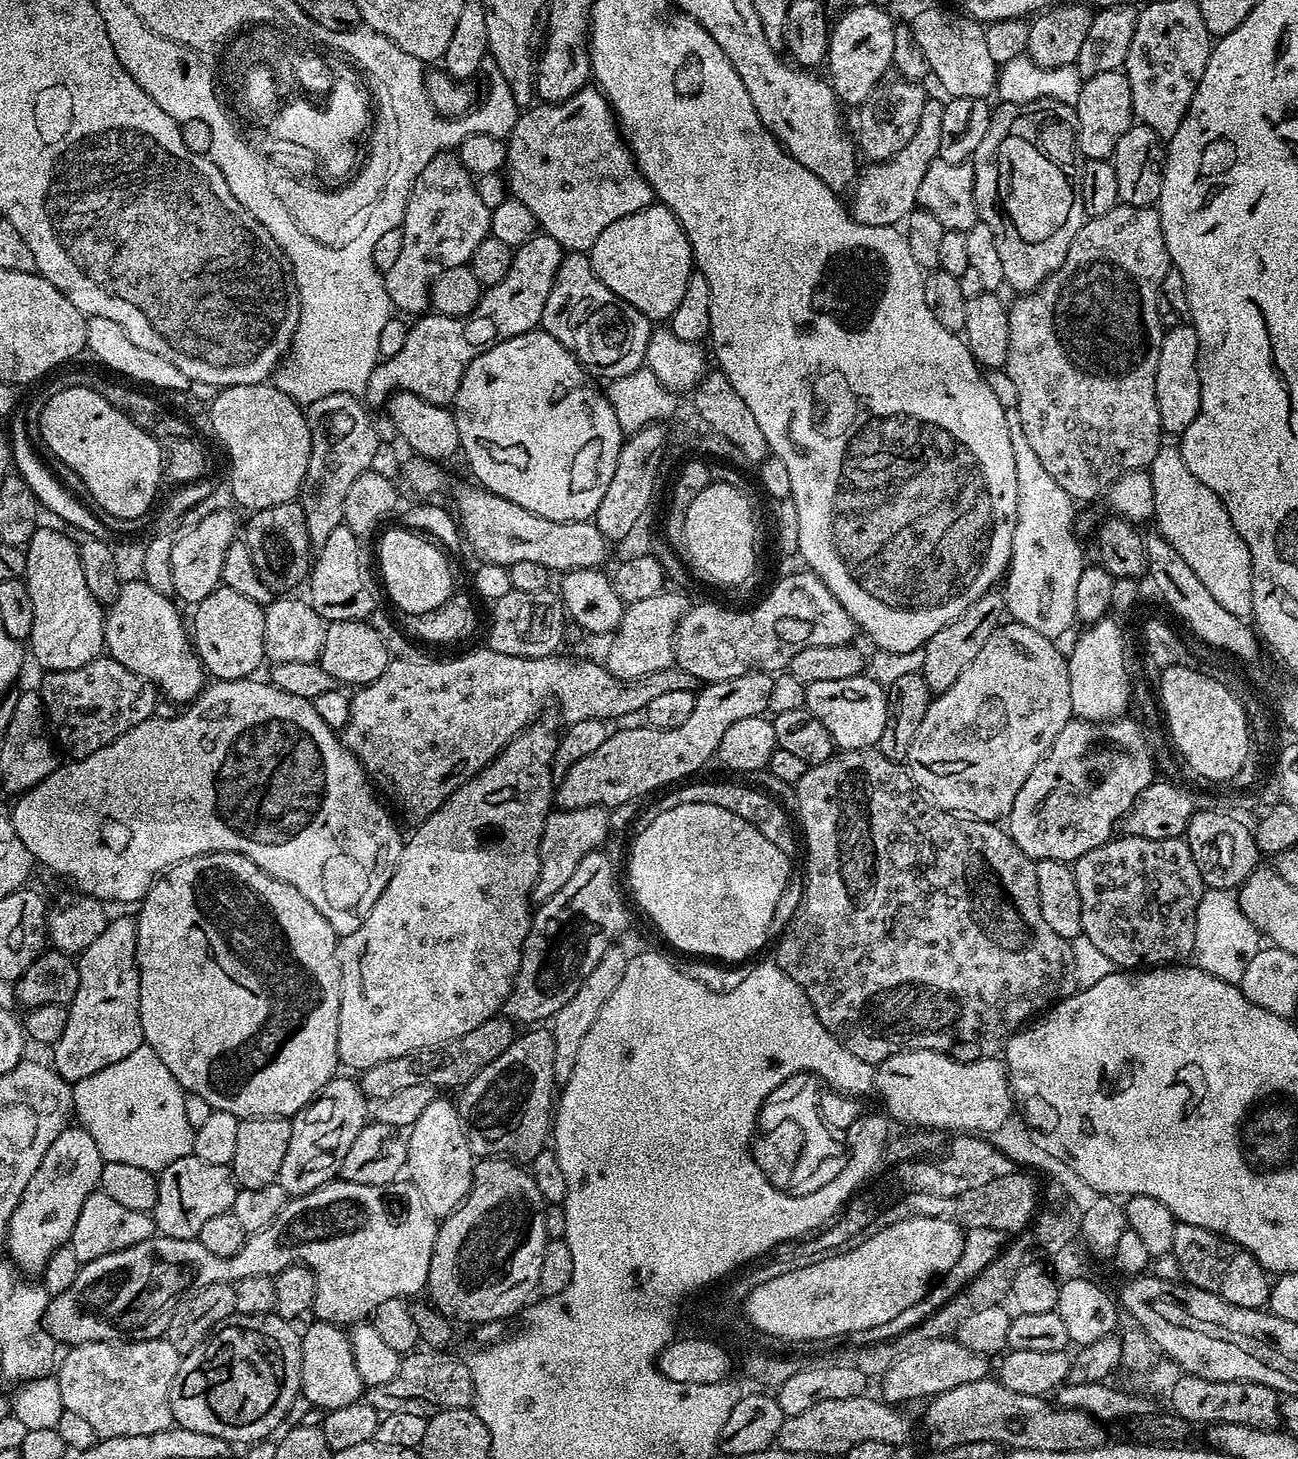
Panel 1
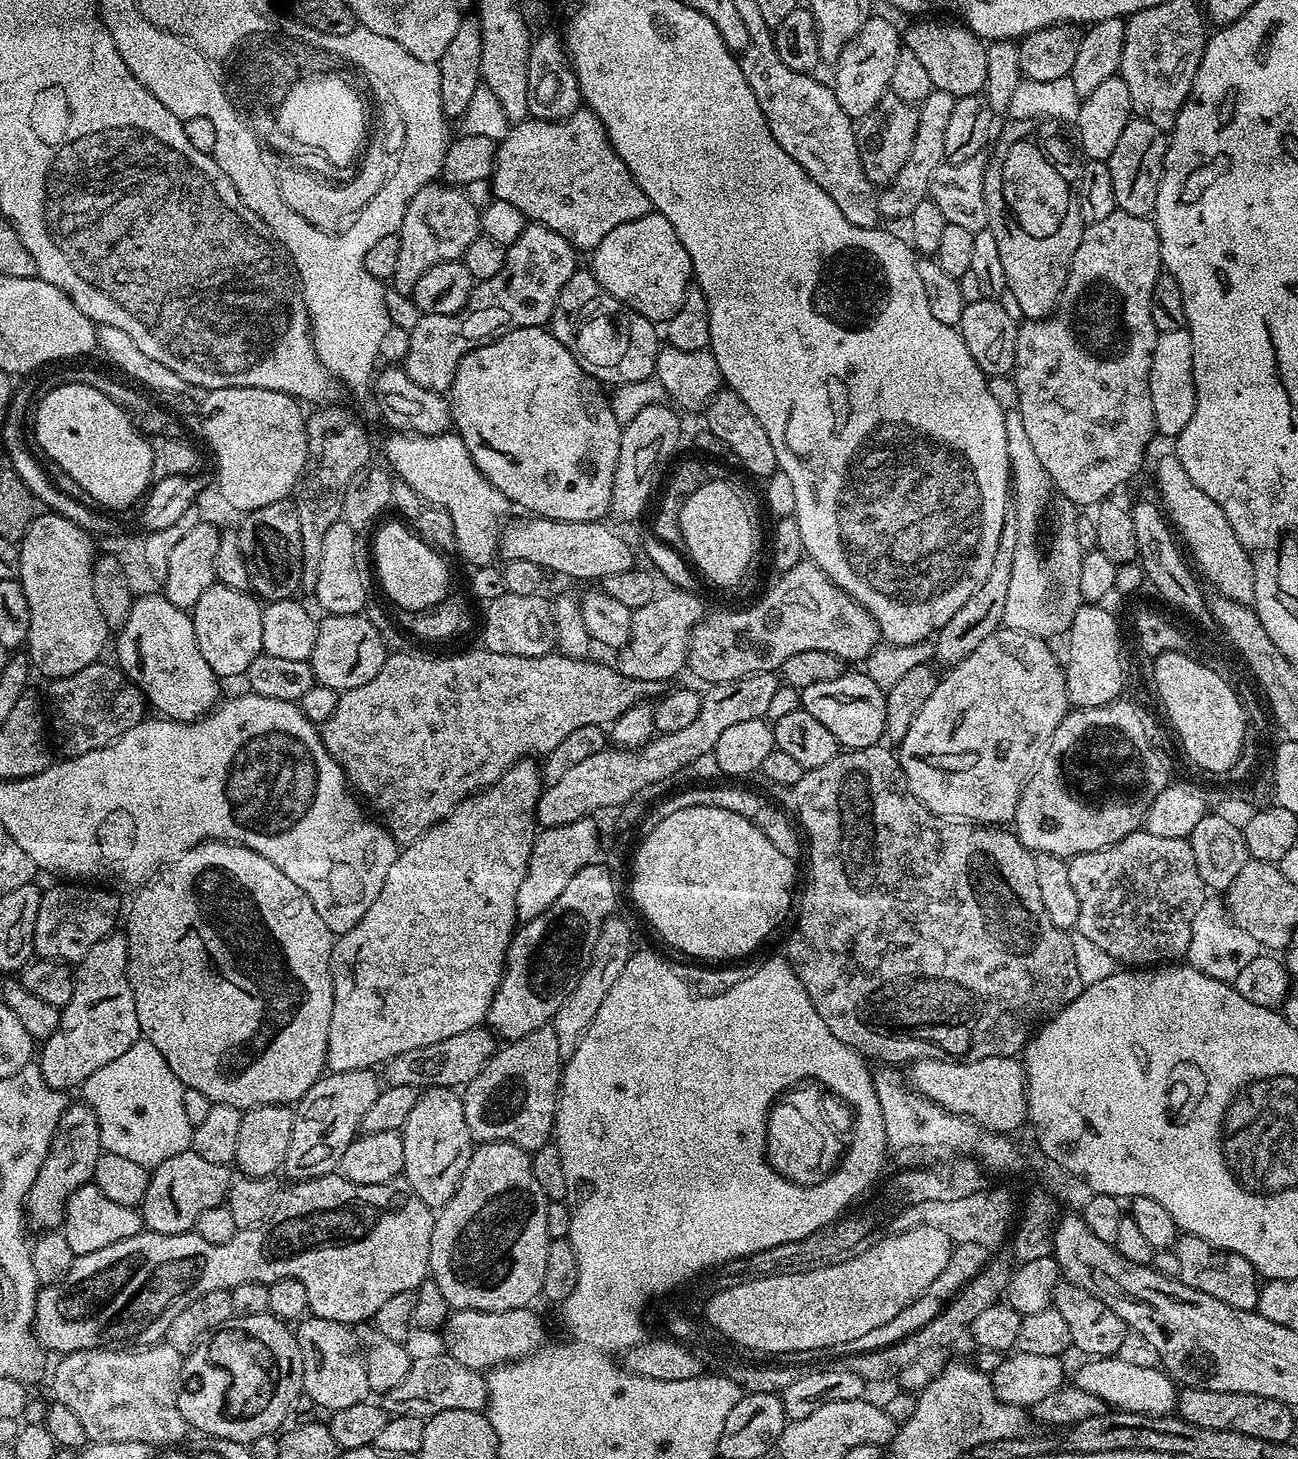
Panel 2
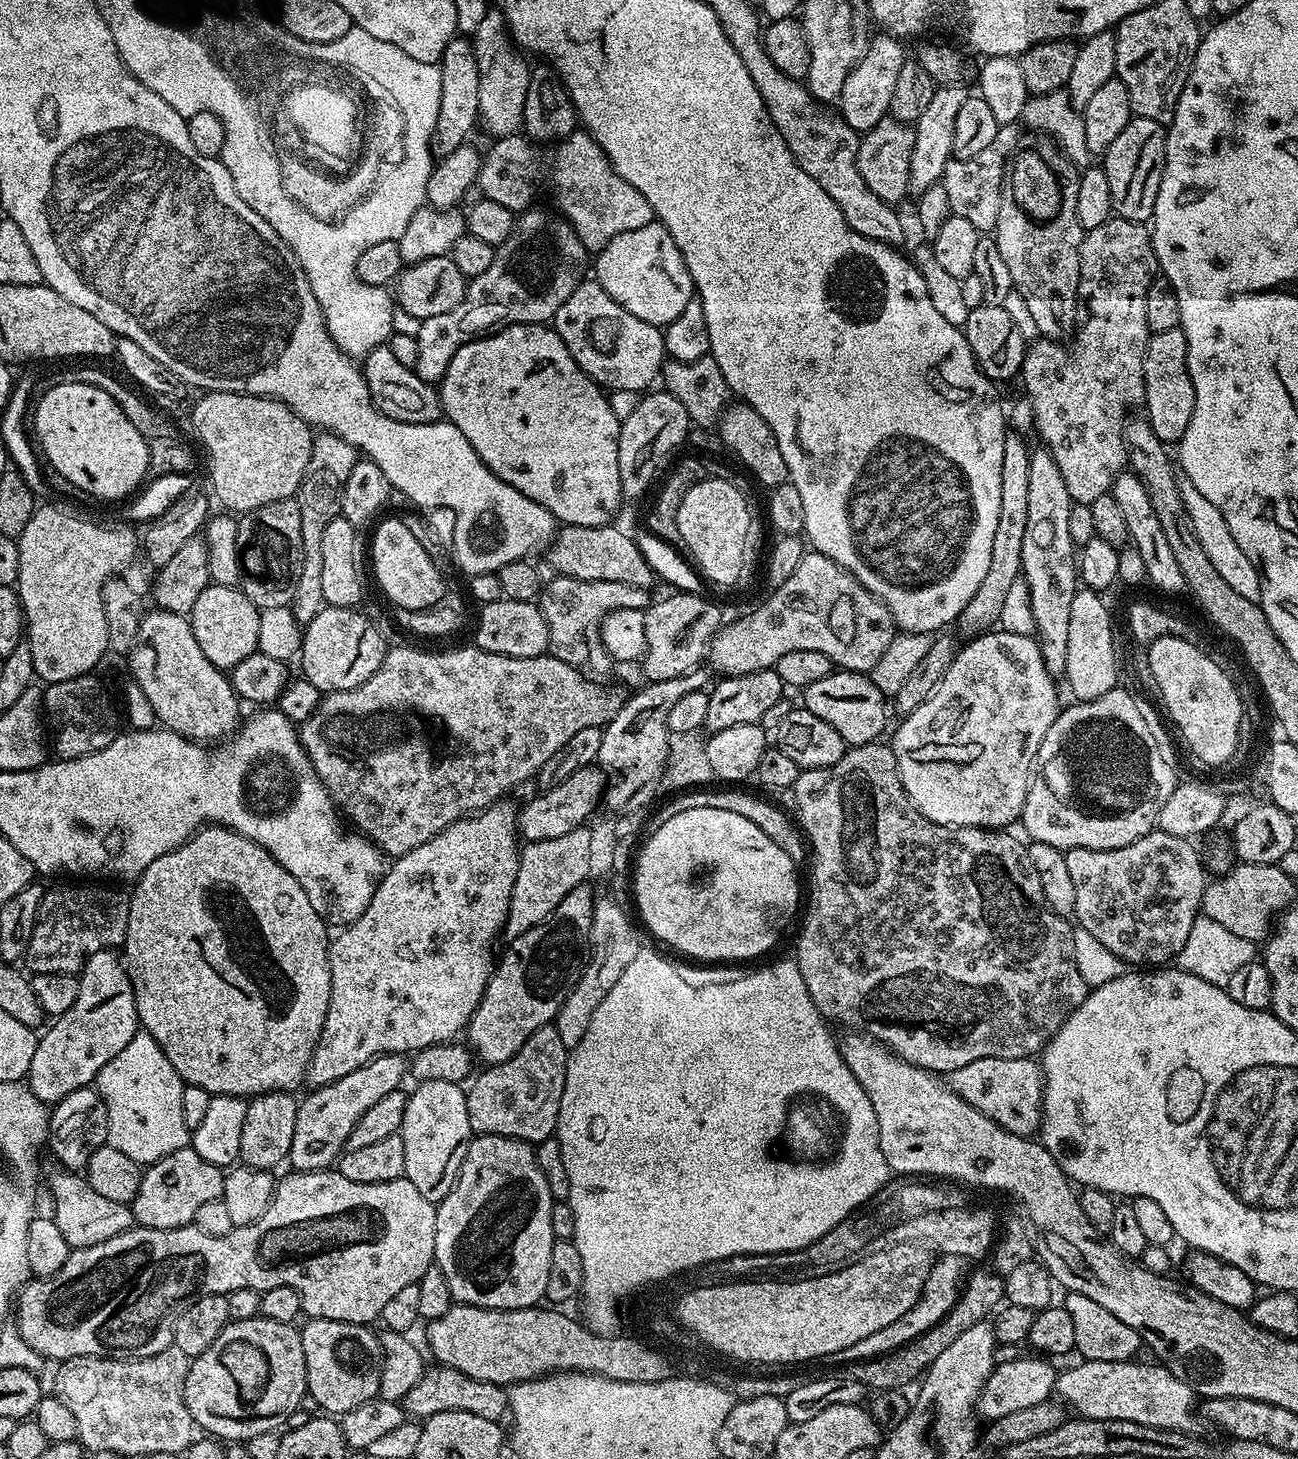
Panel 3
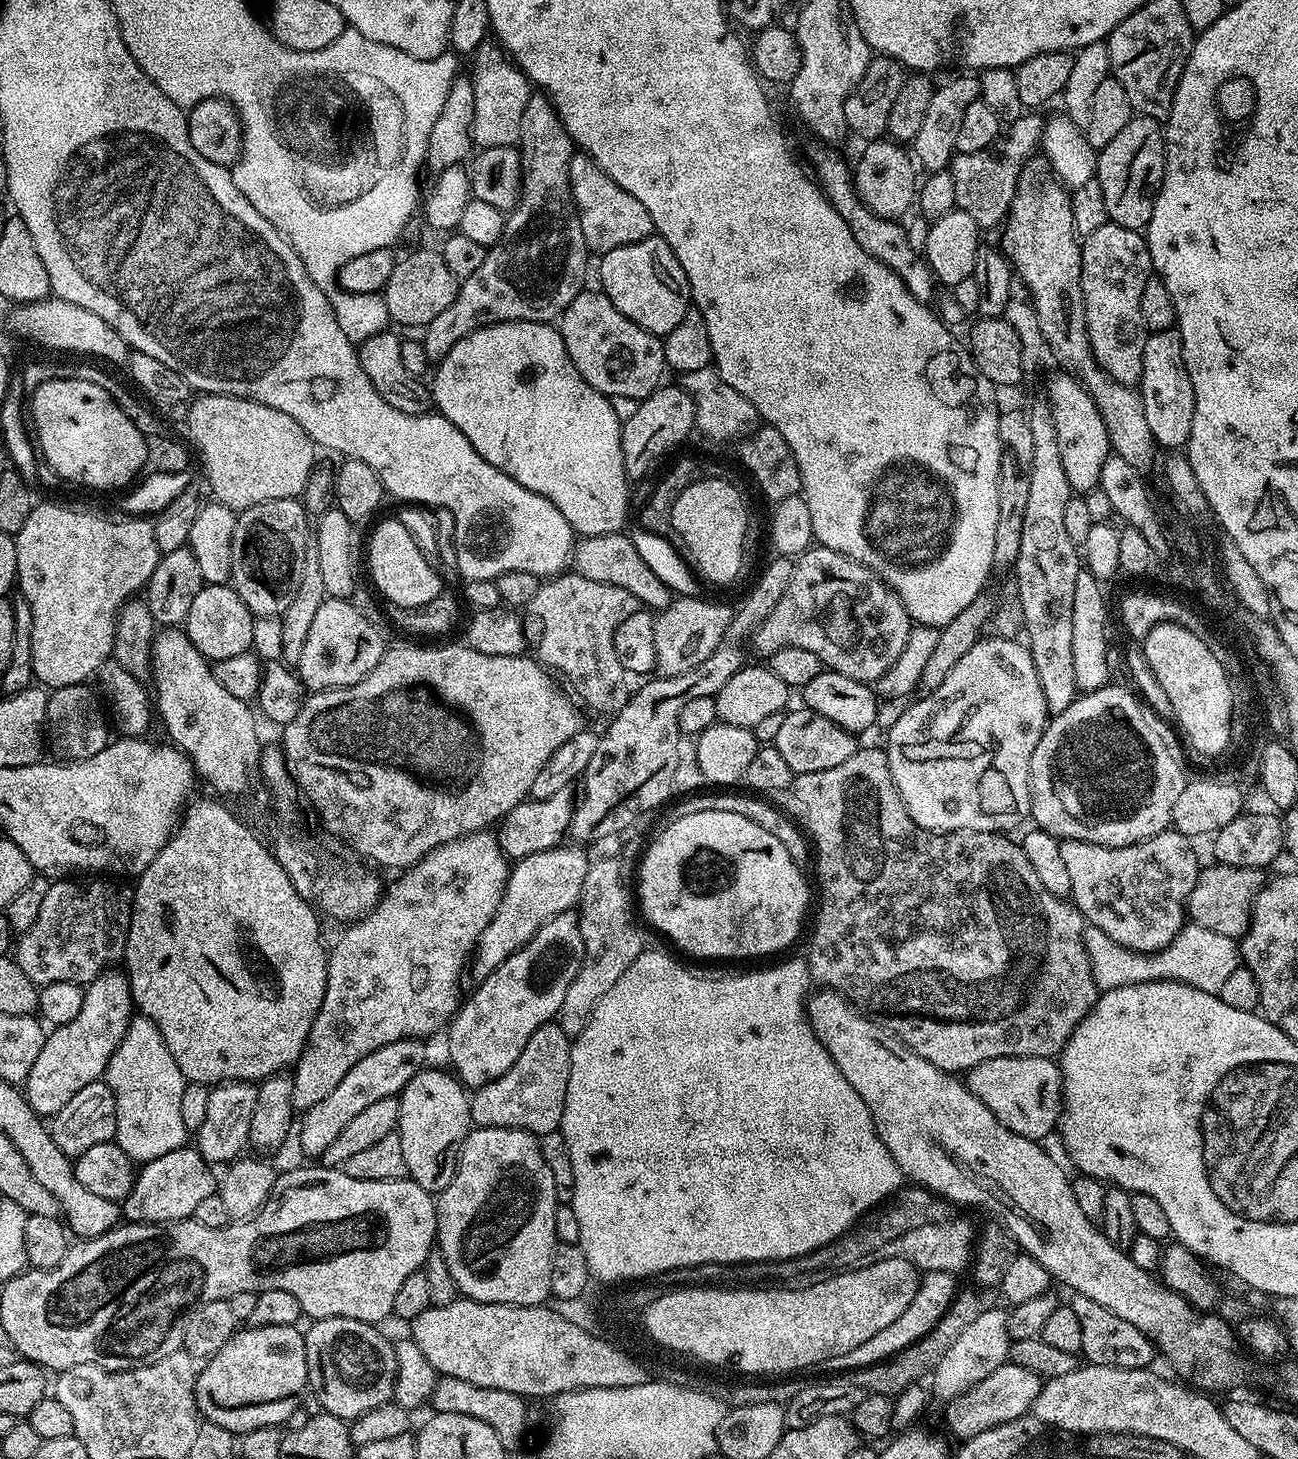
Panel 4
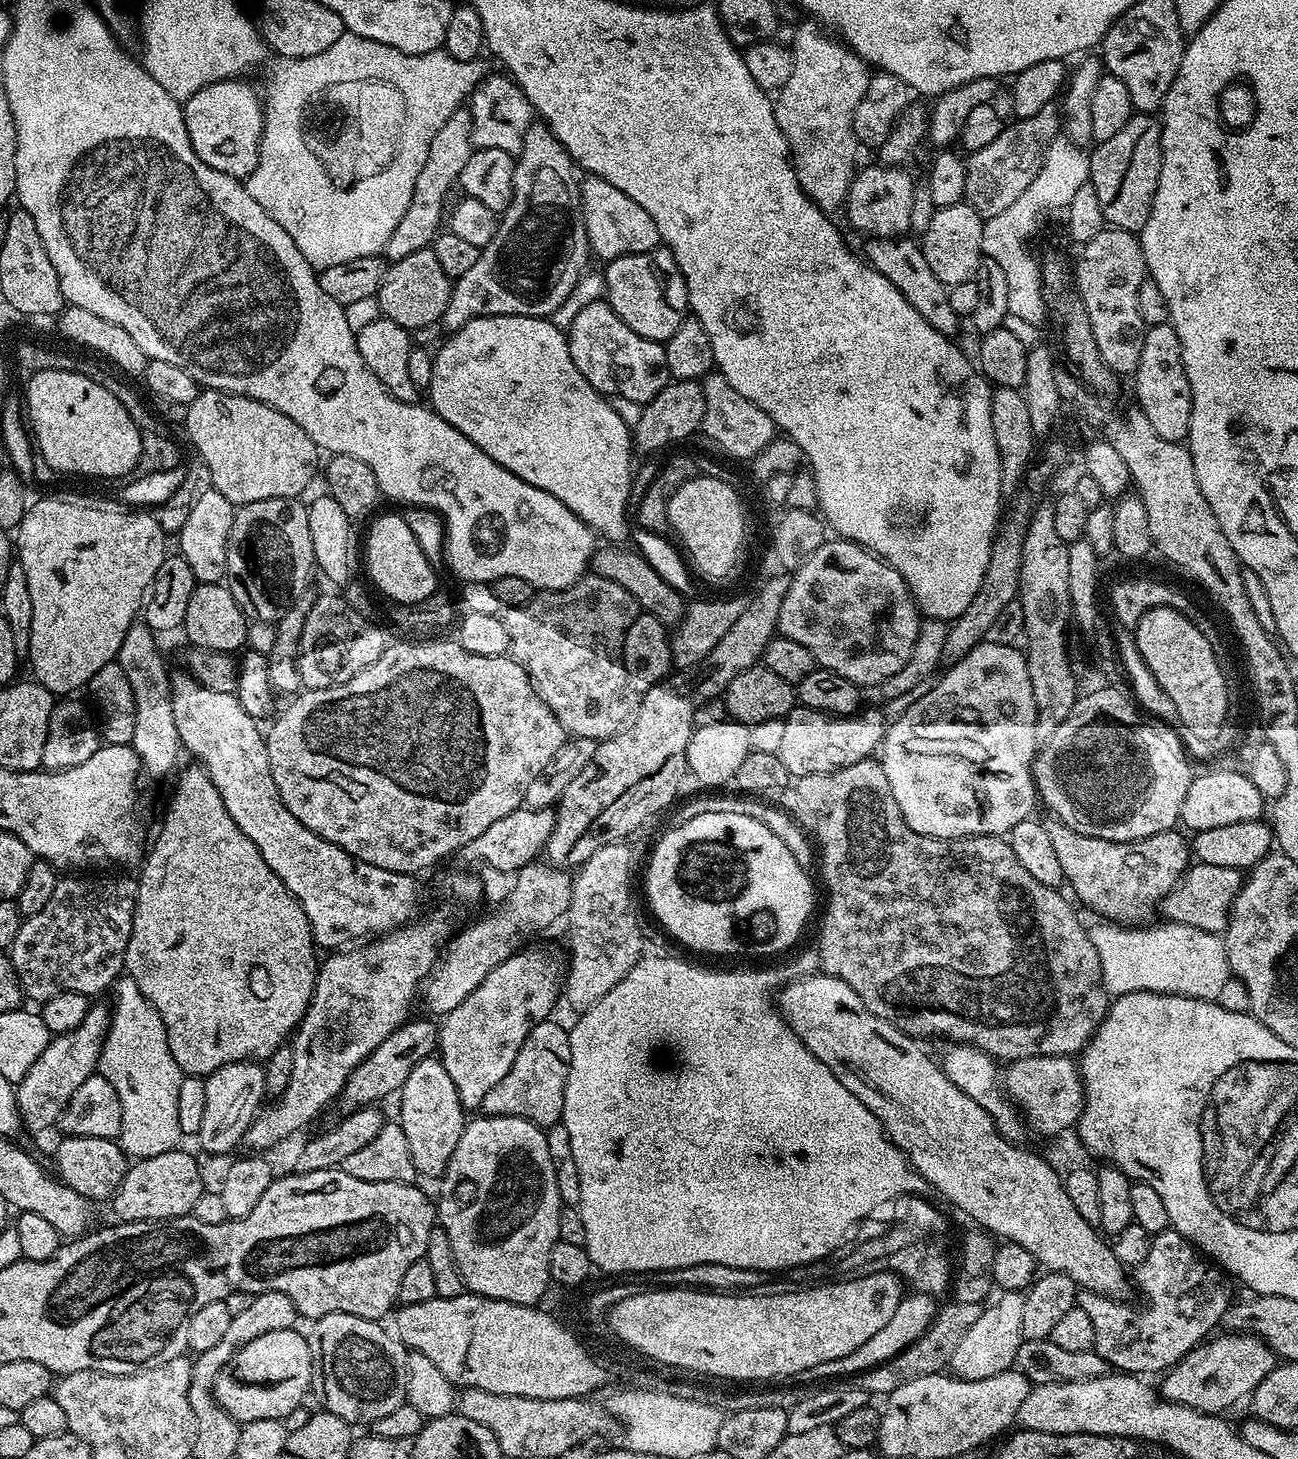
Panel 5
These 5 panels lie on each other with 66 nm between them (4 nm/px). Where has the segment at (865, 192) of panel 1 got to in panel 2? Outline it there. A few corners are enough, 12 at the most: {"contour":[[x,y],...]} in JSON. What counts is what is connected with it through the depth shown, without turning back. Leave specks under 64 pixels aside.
{"contour":[[934,90],[918,106],[910,158],[876,201],[903,221],[929,199],[945,163],[957,97]]}

